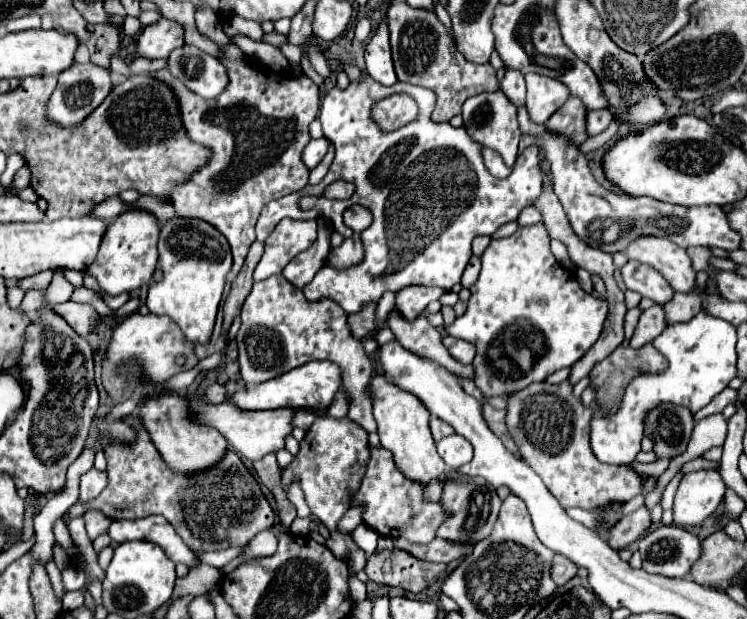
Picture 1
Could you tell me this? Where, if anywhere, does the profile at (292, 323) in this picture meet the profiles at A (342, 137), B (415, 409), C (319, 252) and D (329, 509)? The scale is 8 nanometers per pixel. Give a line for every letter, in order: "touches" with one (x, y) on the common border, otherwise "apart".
A: touches (321, 298)
B: touches (373, 415)
C: touches (290, 282)
D: touches (357, 424)

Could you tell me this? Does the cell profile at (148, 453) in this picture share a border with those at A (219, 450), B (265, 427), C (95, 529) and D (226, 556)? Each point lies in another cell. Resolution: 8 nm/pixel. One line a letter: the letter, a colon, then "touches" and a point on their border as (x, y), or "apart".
A: touches (165, 462)
B: touches (238, 454)
C: touches (101, 510)
D: touches (219, 550)

